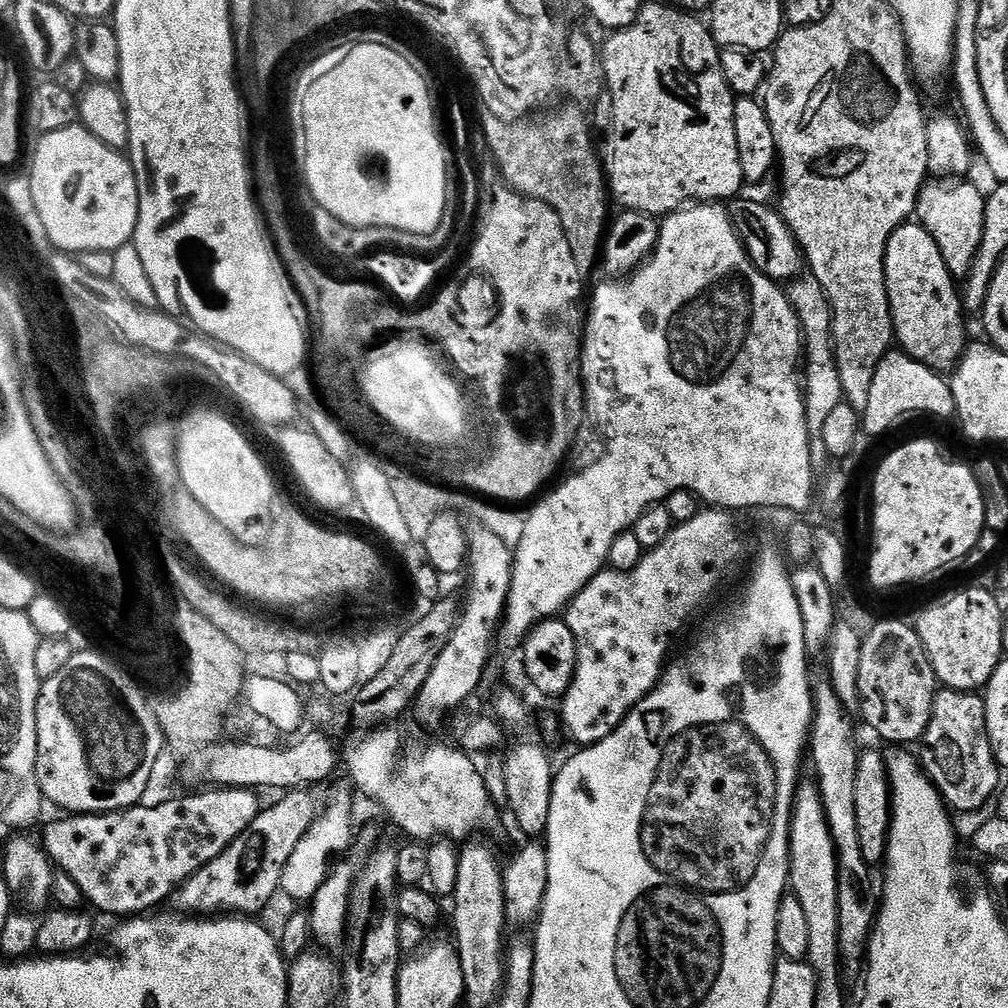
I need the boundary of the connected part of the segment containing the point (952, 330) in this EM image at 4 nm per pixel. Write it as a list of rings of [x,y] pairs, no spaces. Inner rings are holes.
[[[905,222],[897,226],[894,234],[888,239],[888,249],[886,250],[886,258],[884,259],[884,275],[888,281],[888,304],[892,307],[892,325],[898,344],[900,340],[899,347],[910,355],[915,356],[916,359],[921,360],[922,363],[929,364],[935,372],[941,374],[951,373],[956,365],[960,363],[960,357],[963,356],[965,347],[970,340],[970,337],[968,337],[968,324],[964,321],[964,316],[966,317],[966,304],[962,299],[961,289],[960,292],[956,289],[956,284],[958,284],[957,277],[952,275],[952,271],[948,268],[948,263],[942,254],[938,242],[923,224],[919,222]]]

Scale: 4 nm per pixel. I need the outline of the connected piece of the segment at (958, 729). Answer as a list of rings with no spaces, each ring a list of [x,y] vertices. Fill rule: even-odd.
[[[941,687],[934,698],[932,717],[923,734],[922,744],[928,747],[932,764],[936,767],[934,783],[953,809],[972,812],[982,807],[992,795],[997,795],[1002,768],[992,753],[986,726],[986,706],[979,691],[964,692],[961,688]]]

